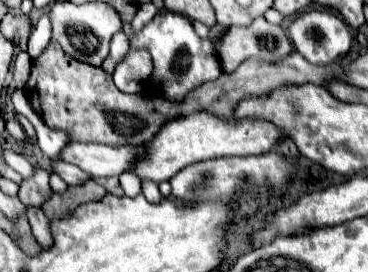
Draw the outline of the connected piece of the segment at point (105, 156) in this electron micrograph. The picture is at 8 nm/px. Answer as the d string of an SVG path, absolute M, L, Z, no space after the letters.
M70 142L66 150L62 150L62 156L58 160L70 162L84 172L88 172L92 178L98 176L120 176L122 172L130 170L136 156L142 154L142 148L136 146L104 146L104 144L80 144Z

